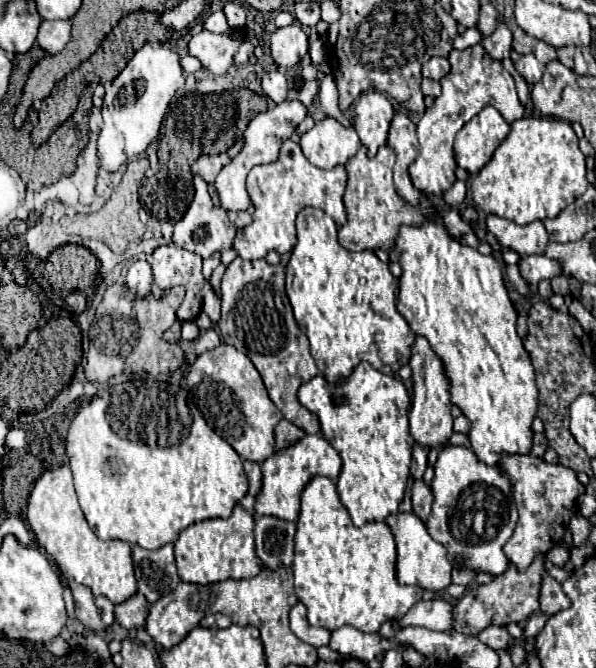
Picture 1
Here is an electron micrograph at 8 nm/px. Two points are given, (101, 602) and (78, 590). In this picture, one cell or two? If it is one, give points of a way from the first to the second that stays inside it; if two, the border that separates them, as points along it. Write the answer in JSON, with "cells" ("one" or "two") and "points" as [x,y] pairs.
{"cells":"two","points":[[94,598],[95,605],[97,606],[97,609],[99,610],[99,615],[101,616],[101,621],[109,629]]}

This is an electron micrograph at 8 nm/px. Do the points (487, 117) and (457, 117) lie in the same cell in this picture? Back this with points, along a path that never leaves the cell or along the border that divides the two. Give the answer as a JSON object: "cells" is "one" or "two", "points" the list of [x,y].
{"cells":"two","points":[[458,166],[453,151],[456,134],[483,107],[487,107],[487,105],[494,107],[501,113],[503,119],[510,124]]}

